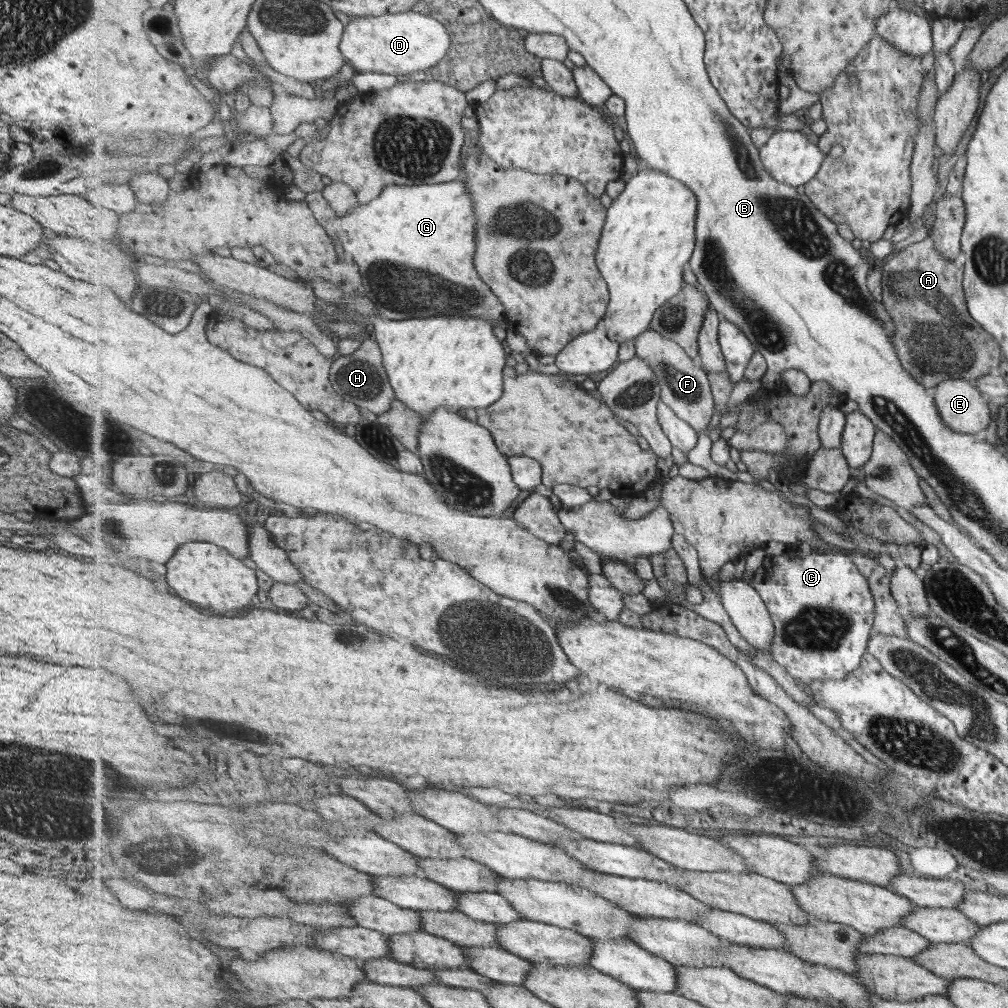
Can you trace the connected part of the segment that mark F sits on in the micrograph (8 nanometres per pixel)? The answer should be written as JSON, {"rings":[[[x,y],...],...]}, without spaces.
{"rings":[[[649,328],[643,335],[638,335],[634,339],[636,341],[636,357],[642,358],[656,372],[656,379],[662,386],[662,401],[671,406],[699,434],[705,432],[709,428],[716,410],[708,371],[698,359],[689,357],[680,344],[656,330]]]}

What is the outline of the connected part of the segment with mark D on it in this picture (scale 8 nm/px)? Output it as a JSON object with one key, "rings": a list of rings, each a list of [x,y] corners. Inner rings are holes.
{"rings":[[[411,10],[387,13],[382,17],[351,17],[340,47],[355,72],[379,72],[415,78],[439,66],[451,53],[452,43],[451,30],[442,21],[428,13]]]}

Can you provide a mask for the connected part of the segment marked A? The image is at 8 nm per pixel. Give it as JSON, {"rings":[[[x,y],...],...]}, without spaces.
{"rings":[[[930,235],[918,244],[911,244],[907,250],[901,249],[883,267],[882,298],[892,319],[896,321],[892,340],[897,345],[901,364],[928,388],[929,394],[934,394],[937,383],[943,383],[944,380],[963,379],[974,382],[981,380],[982,376],[989,376],[989,373],[995,374],[1003,357],[1000,344],[969,314],[968,304],[965,304],[961,266],[959,258],[950,261],[948,257],[941,256],[936,241]]]}

